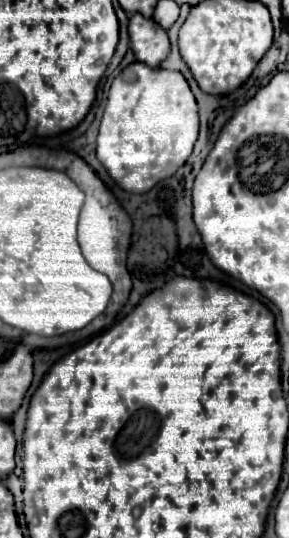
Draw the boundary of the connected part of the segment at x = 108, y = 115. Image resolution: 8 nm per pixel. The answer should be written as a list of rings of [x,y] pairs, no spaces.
[[[135,61],[111,83],[97,135],[97,159],[121,189],[147,193],[185,165],[197,141],[197,133],[197,101],[187,79],[179,71],[151,69]]]

